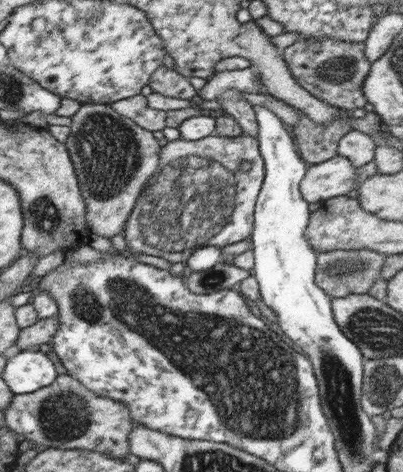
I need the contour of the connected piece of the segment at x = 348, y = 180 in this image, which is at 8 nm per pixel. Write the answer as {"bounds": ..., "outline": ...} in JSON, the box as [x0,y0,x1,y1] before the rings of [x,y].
{"bounds":[300,155,357,203],"outline":[[[337,155],[327,161],[313,164],[301,180],[300,192],[306,203],[318,203],[345,196],[355,189],[357,167],[349,159]]]}

